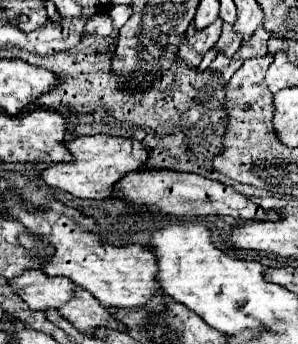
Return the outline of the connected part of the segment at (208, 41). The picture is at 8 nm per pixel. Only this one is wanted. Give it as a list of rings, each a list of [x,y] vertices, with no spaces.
[[[216,19],[206,29],[200,29],[194,35],[184,37],[182,43],[180,43],[180,49],[178,49],[178,59],[188,63],[190,67],[200,65],[206,51],[210,51],[216,45],[216,41],[220,37],[220,29],[222,29],[222,21]]]

